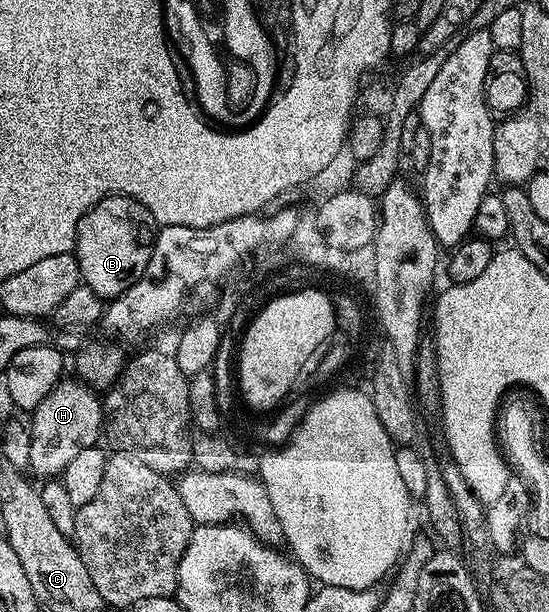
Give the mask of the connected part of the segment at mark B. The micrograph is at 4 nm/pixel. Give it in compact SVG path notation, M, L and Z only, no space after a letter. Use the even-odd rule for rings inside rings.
M124 194L102 198L92 210L88 210L77 228L73 253L82 285L93 288L93 292L104 300L124 294L145 272L156 230L155 219L136 198Z

